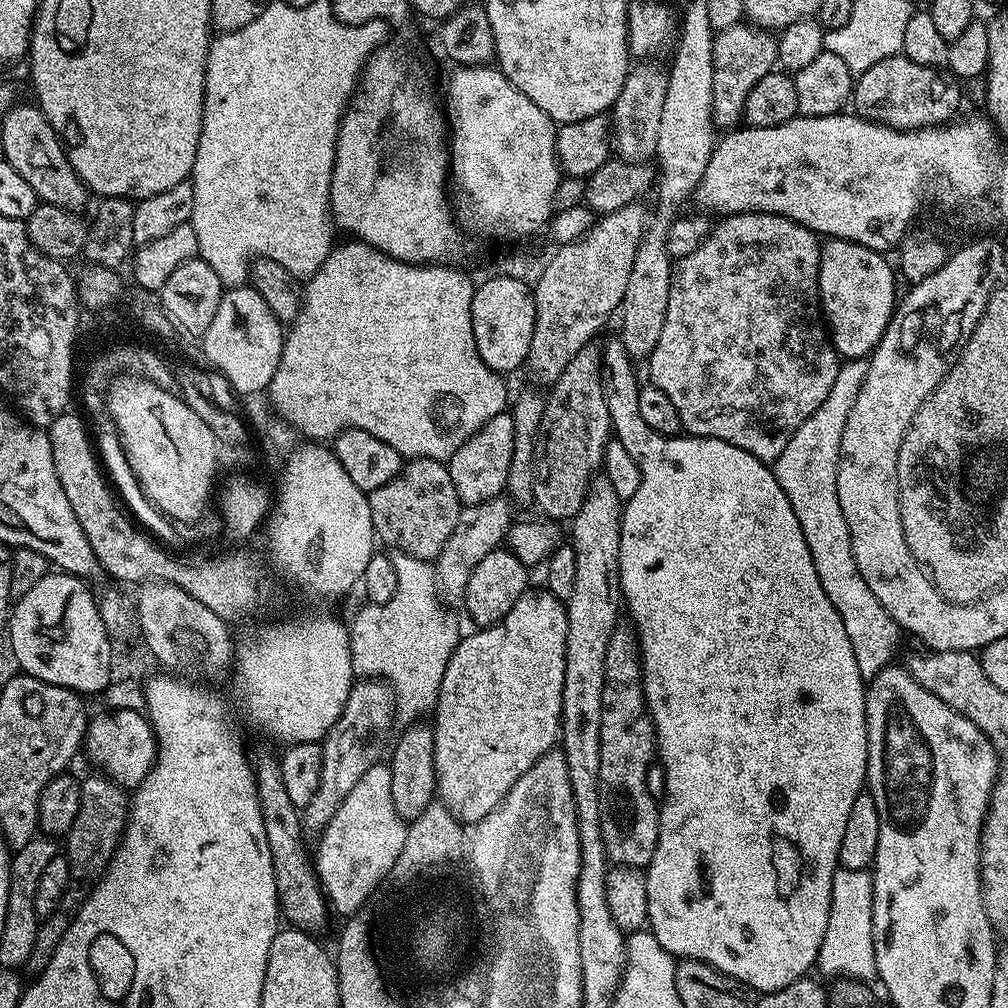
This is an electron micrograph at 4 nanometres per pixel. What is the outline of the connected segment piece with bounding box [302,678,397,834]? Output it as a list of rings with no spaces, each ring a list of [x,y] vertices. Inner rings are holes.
[[[360,678],[353,683],[346,698],[346,706],[322,741],[322,782],[318,782],[318,794],[302,810],[304,831],[319,834],[338,814],[338,806],[346,802],[346,794],[354,790],[358,778],[366,774],[376,764],[381,763],[384,743],[392,728],[392,716],[397,715],[396,697],[392,695],[392,685],[379,678]]]

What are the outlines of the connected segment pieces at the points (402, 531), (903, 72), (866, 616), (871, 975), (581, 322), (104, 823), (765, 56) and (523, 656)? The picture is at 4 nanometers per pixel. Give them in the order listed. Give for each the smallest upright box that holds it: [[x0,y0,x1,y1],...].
[[367,458,462,562],[850,54,961,132],[774,360,902,682],[815,867,876,982],[526,202,646,386],[26,774,130,974],[713,22,777,130],[432,590,568,826]]

